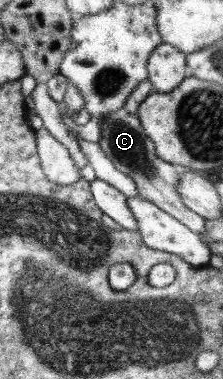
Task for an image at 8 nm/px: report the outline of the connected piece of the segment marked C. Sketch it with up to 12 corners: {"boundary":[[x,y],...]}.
{"boundary":[[103,115],[100,147],[139,196],[203,237],[206,219],[177,190],[139,117]]}

